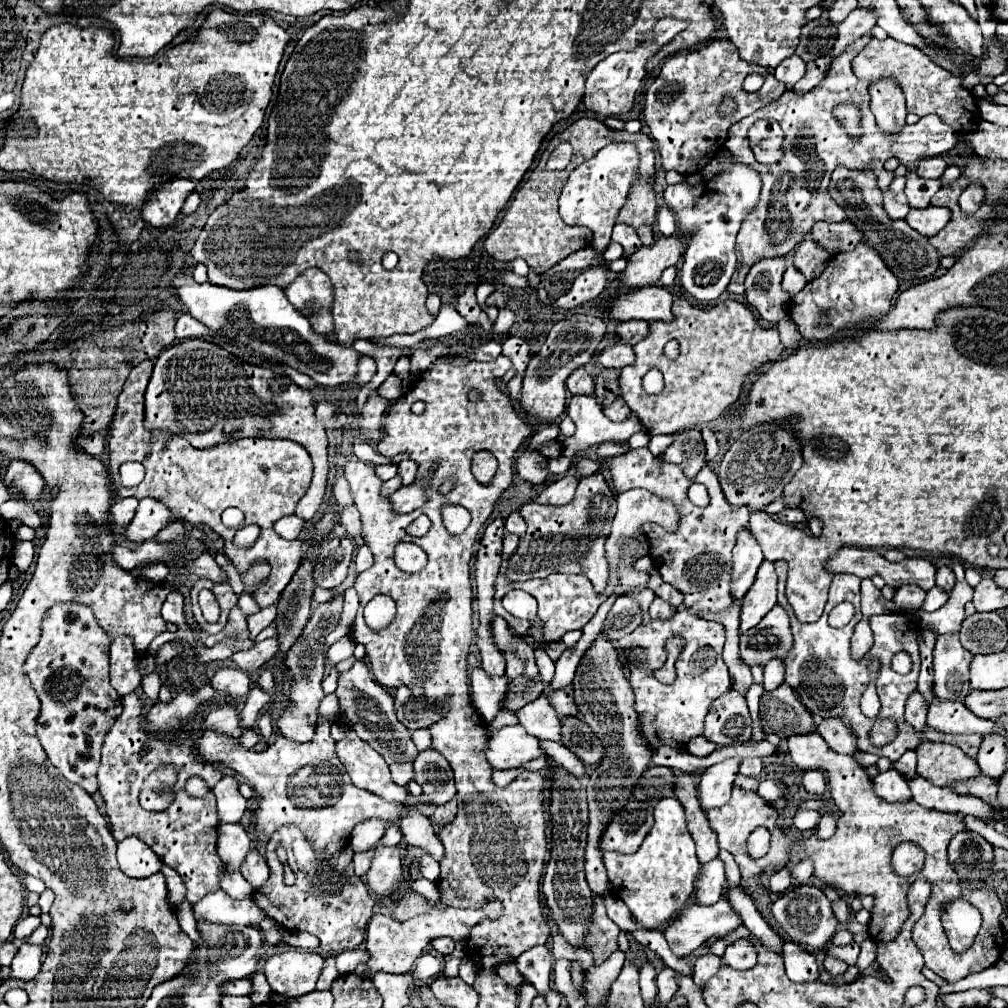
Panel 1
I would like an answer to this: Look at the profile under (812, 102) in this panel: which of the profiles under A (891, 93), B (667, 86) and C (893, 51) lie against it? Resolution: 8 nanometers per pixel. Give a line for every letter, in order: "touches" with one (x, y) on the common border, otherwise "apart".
A: touches (874, 116)
B: touches (751, 114)
C: touches (853, 58)

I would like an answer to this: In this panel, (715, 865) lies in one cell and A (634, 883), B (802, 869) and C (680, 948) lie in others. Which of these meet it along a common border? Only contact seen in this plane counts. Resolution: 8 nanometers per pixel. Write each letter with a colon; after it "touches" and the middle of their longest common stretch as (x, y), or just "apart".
A: touches (695, 882)
B: apart
C: touches (707, 904)

